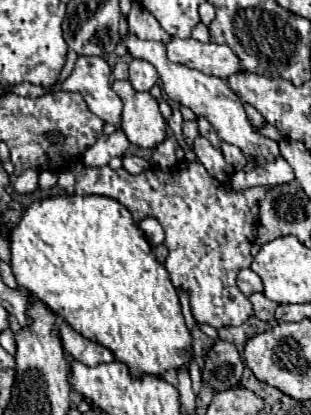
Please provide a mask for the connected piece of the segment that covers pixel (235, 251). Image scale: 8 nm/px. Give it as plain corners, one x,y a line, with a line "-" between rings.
80,161
72,163
70,169
76,175
76,195
102,195
102,197
116,199
132,213
132,219
136,223
144,217
156,217
160,221
166,233
164,245
168,247
168,257
164,267
170,273
172,285
188,291
190,307
198,323
208,323
216,329
222,329
230,325
242,325
252,315
252,305
248,297
240,293
236,285
236,275
242,267
250,267
252,263
250,245
254,241
252,229
258,219
256,205
264,199
270,187
252,187
236,193
228,187
228,183
218,183
214,177
210,177
200,161
180,163
176,171
148,169
148,171
142,171
140,175
130,175
124,169
114,171
108,165
98,169
88,169

